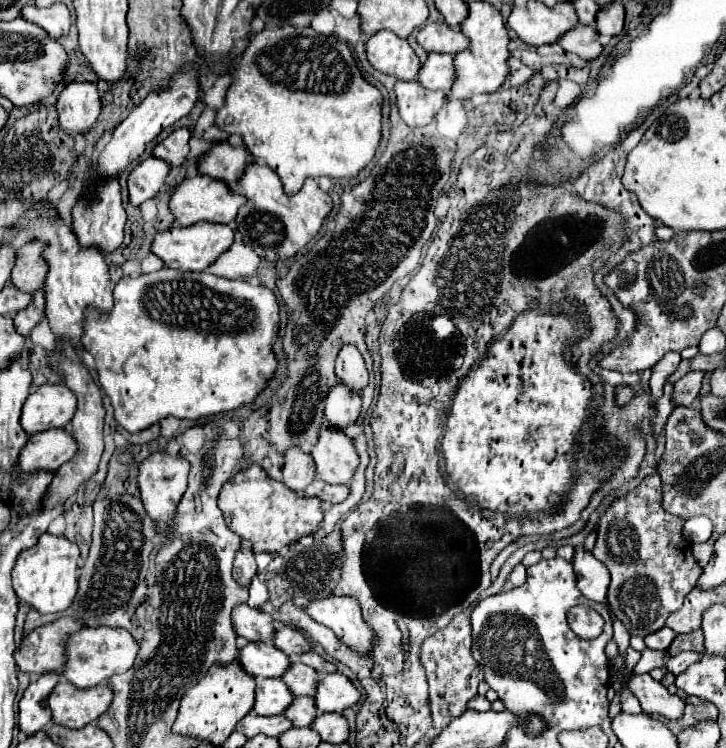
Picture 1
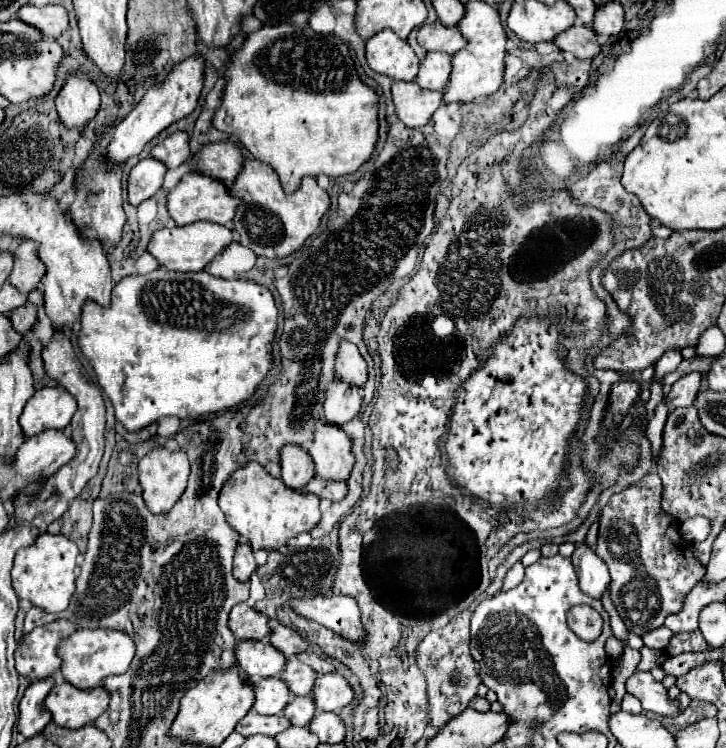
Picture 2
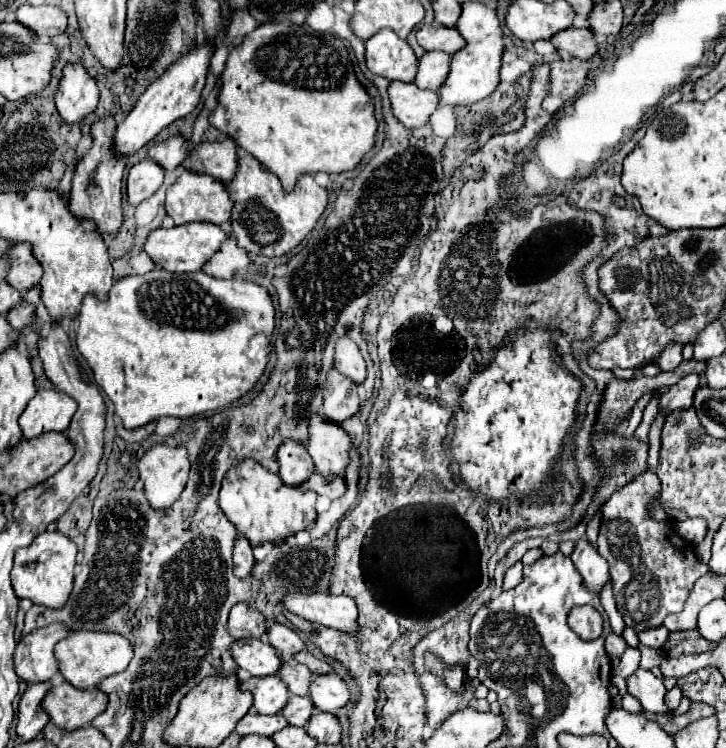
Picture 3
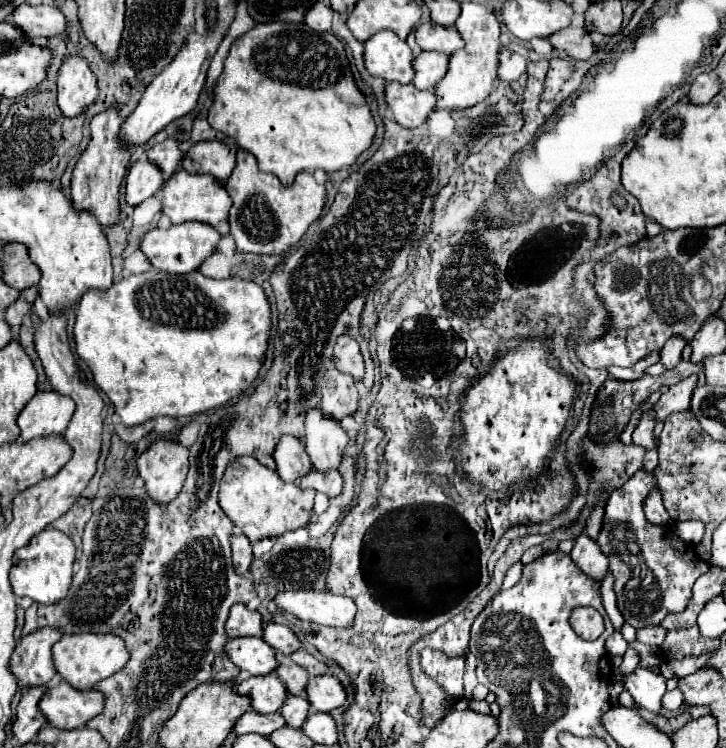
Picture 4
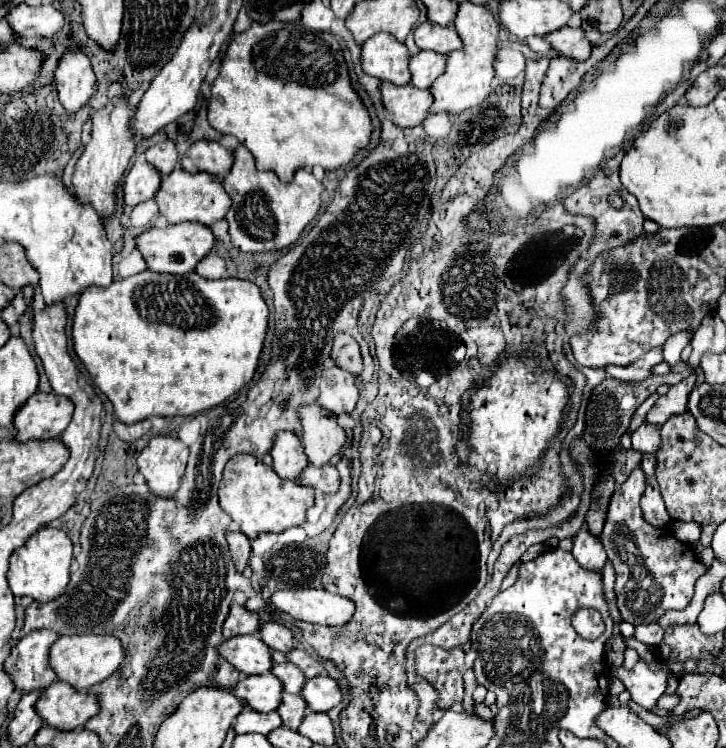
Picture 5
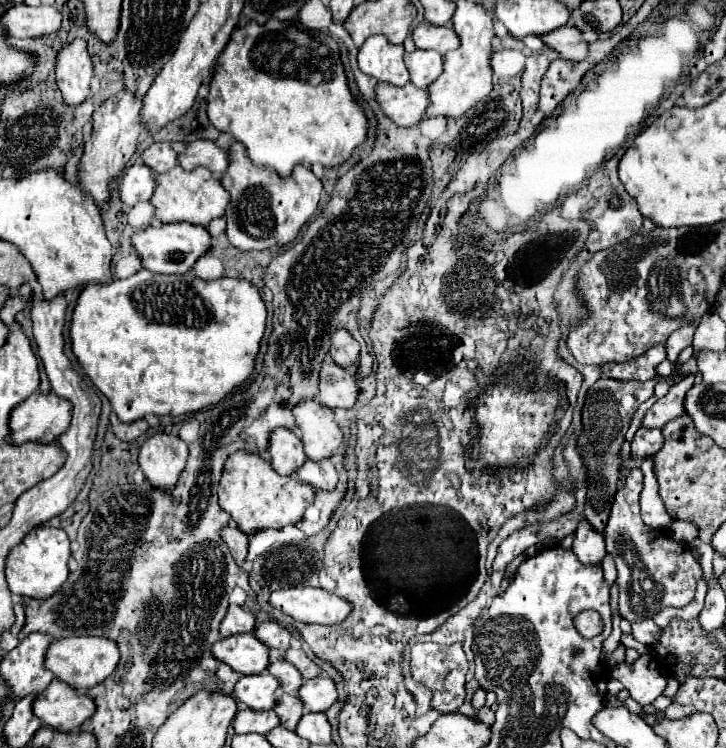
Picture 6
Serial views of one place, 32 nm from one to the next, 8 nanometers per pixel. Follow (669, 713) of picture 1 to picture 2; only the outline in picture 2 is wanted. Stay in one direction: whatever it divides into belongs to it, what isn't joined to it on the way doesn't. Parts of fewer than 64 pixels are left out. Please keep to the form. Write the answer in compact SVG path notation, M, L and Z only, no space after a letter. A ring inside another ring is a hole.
M634 672L626 680L626 688L642 702L642 708L646 712L654 712L660 716L676 716L680 712L678 706L668 698L668 690L658 680L654 680L650 672Z

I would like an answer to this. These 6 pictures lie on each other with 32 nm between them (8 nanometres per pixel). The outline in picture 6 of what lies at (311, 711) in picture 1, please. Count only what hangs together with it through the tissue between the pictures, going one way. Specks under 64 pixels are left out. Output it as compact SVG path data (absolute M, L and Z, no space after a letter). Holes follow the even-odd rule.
M282 694L274 706L274 712L280 718L280 726L286 730L296 730L296 724L300 722L300 716L304 714L304 708L300 702L296 702L296 696Z

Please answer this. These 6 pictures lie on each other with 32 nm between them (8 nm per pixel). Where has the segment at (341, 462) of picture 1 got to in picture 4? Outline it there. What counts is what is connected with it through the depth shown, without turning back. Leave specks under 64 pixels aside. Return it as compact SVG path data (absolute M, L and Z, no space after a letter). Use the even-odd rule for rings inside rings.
M308 408L304 416L304 446L312 460L312 466L318 470L338 468L348 444L348 434L340 428L338 420L324 416L320 408Z

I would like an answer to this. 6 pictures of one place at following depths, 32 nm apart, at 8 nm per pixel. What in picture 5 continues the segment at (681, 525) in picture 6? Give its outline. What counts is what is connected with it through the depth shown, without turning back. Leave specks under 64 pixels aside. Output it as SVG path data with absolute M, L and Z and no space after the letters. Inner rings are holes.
M674 520L672 522L672 534L674 534L676 540L692 544L692 542L696 542L700 538L700 526L696 526L696 522Z

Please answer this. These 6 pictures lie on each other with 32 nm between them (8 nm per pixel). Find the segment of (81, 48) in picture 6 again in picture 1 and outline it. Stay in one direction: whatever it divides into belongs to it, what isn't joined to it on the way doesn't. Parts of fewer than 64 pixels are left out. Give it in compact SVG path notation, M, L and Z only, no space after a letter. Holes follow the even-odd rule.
M72 80L60 92L56 110L60 126L70 134L86 132L100 114L100 94L94 84Z

